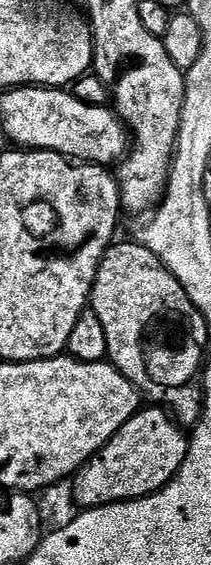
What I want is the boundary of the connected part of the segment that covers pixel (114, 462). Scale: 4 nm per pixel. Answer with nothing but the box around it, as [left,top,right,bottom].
[72,407,189,509]

